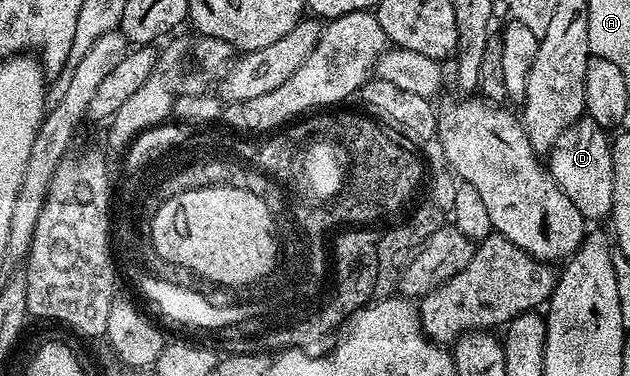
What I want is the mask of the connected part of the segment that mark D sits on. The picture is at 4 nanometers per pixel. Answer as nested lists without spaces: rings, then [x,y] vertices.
[[[583,116],[558,137],[548,155],[548,169],[551,176],[564,192],[564,196],[568,196],[568,200],[572,200],[572,204],[576,204],[576,208],[580,208],[580,212],[587,220],[609,219],[614,209],[614,173],[612,172],[612,152],[610,151],[612,138],[611,135],[606,134],[609,133],[600,124],[596,124],[596,120]]]

